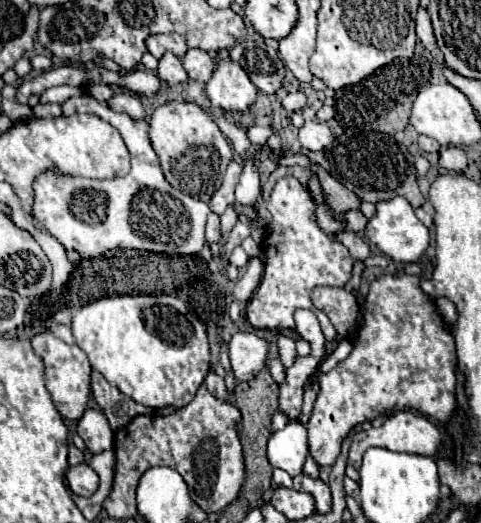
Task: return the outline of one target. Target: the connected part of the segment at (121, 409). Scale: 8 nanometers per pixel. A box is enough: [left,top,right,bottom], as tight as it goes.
[90,371,154,431]

